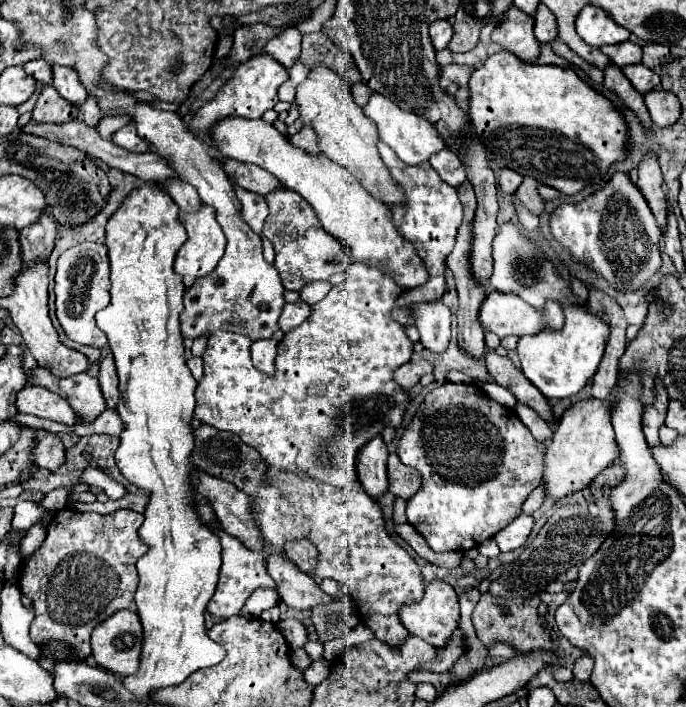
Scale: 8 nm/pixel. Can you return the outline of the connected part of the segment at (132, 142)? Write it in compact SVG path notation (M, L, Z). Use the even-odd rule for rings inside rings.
M127 123L125 127L121 127L119 131L113 133L111 141L127 151L133 151L133 153L145 153L149 151L149 143L145 143L145 139L141 139L133 127L133 123Z

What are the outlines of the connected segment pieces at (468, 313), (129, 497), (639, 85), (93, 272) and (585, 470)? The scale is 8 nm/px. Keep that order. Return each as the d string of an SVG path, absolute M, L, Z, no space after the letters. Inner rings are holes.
M463 183L461 187L457 187L457 193L459 193L459 199L463 203L463 209L465 209L465 217L463 217L463 223L459 227L459 233L457 233L457 243L455 243L455 249L453 253L447 257L447 267L455 273L455 281L457 281L457 291L459 291L459 311L457 311L457 325L459 325L459 347L465 349L467 353L475 355L475 357L481 357L485 353L485 335L483 335L483 327L479 323L479 309L481 309L481 303L485 301L485 295L487 295L487 289L477 285L469 273L469 263L467 263L467 257L469 257L469 251L471 251L471 223L473 223L473 215L475 215L475 193L473 193L473 187L469 183Z
M127 493L127 495L123 495L121 499L109 501L111 513L113 513L113 511L117 511L117 509L121 509L121 507L127 507L127 509L135 509L135 511L143 513L145 505L147 505L147 495L145 495L145 493L139 493L139 495L137 495L137 493Z
M637 63L637 65L631 65L631 67L623 67L623 73L641 95L645 95L645 93L649 93L649 91L659 87L659 75L655 71L651 71L649 67L645 67L643 63Z
M79 243L67 249L57 261L55 275L57 319L67 337L75 343L105 349L105 333L97 327L95 313L109 305L109 253L103 243Z
M599 399L577 401L557 421L557 429L543 457L541 483L547 497L559 501L569 493L577 493L585 489L605 467L609 467L617 459L615 433L609 421L611 407L613 403L603 403Z

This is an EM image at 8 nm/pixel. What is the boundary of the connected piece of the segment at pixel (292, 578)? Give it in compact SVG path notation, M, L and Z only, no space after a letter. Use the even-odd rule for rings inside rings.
M269 555L267 567L269 575L273 575L277 583L281 601L285 601L291 609L311 609L317 603L335 601L327 593L323 593L317 583L309 575L305 575L287 555Z

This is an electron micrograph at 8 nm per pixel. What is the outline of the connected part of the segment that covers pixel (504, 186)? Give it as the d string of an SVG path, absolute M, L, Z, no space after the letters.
M503 169L501 175L499 175L499 185L501 185L501 191L507 193L507 195L513 195L517 191L517 187L521 185L521 175L515 173L515 171L509 171L509 169Z

